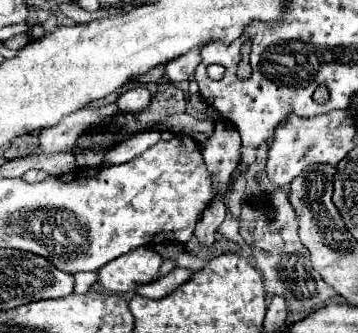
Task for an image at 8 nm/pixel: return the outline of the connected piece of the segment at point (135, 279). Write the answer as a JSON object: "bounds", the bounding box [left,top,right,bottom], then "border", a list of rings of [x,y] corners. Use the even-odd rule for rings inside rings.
{"bounds":[98,247,162,293],"border":[[[138,247],[98,271],[98,283],[112,293],[134,291],[158,279],[162,257],[150,247]]]}

